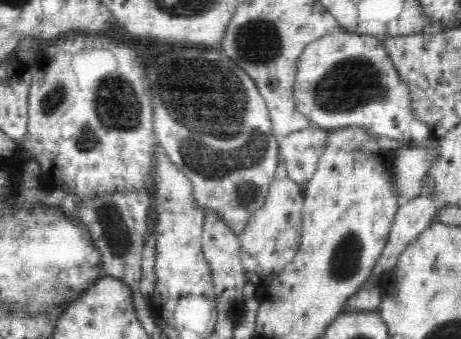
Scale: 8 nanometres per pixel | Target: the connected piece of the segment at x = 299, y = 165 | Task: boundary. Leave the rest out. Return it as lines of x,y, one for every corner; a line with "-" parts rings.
312,124
279,139
279,161
286,166
288,178
300,185
303,191
312,179
328,135
330,130

